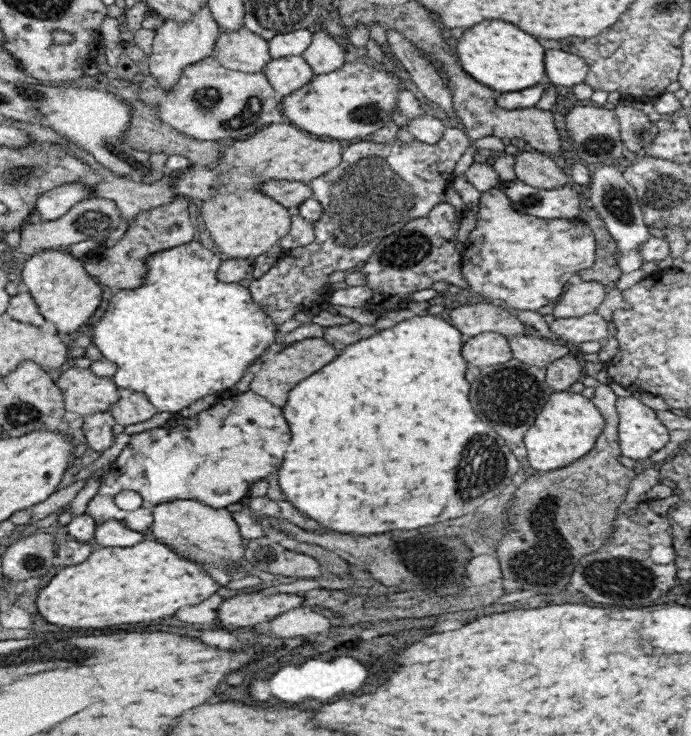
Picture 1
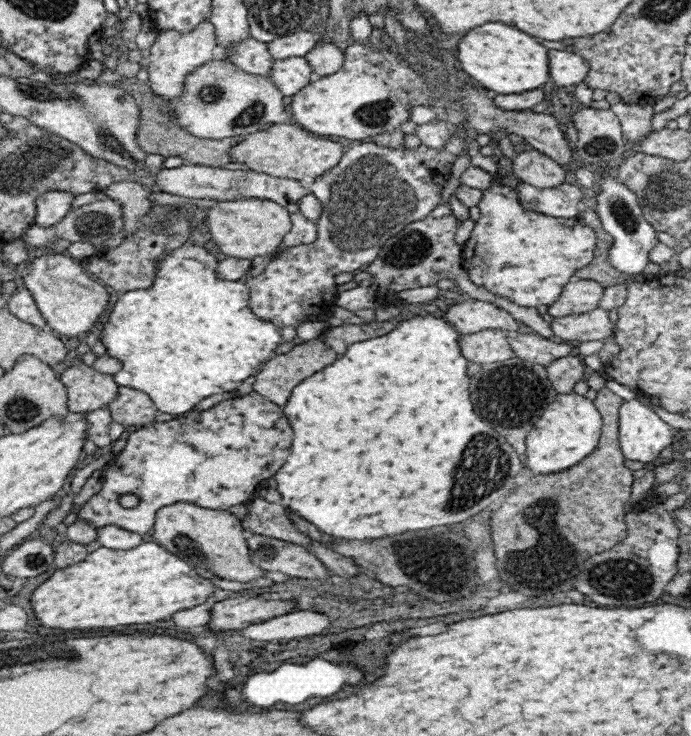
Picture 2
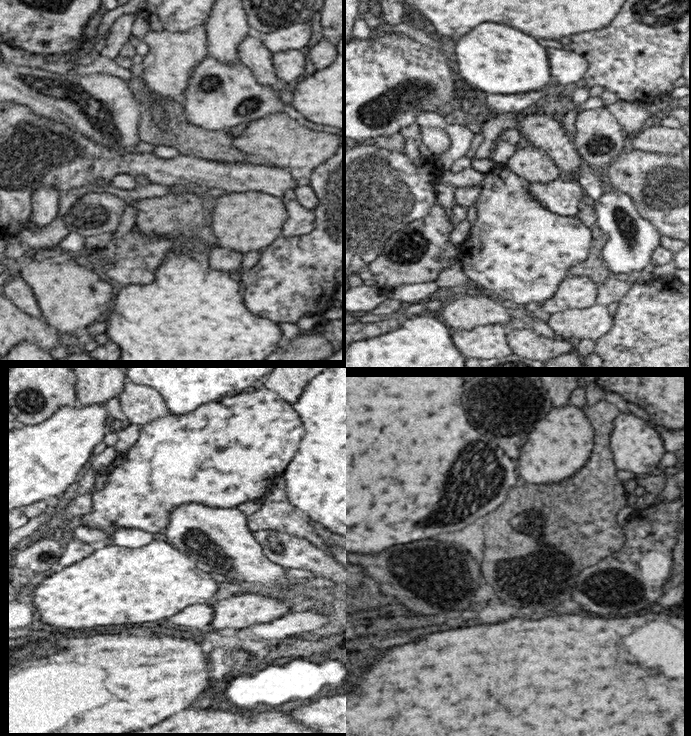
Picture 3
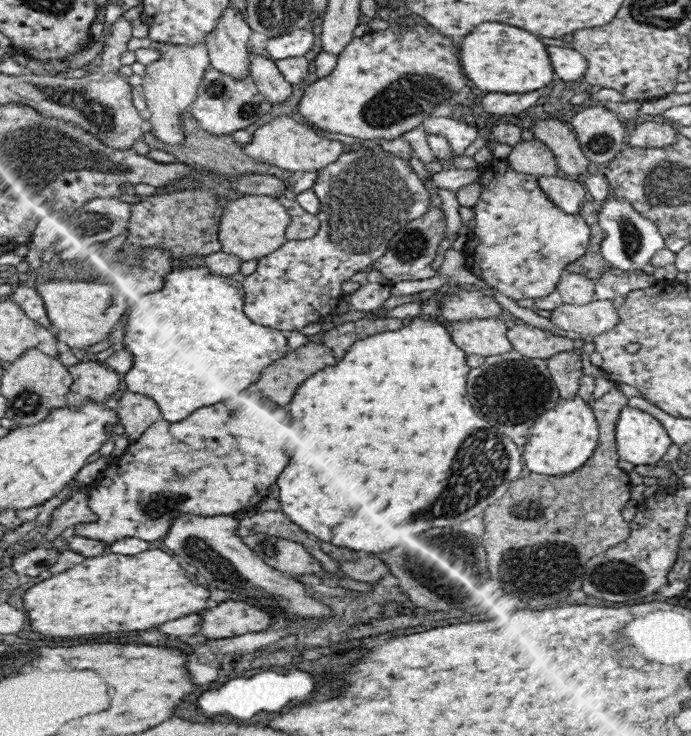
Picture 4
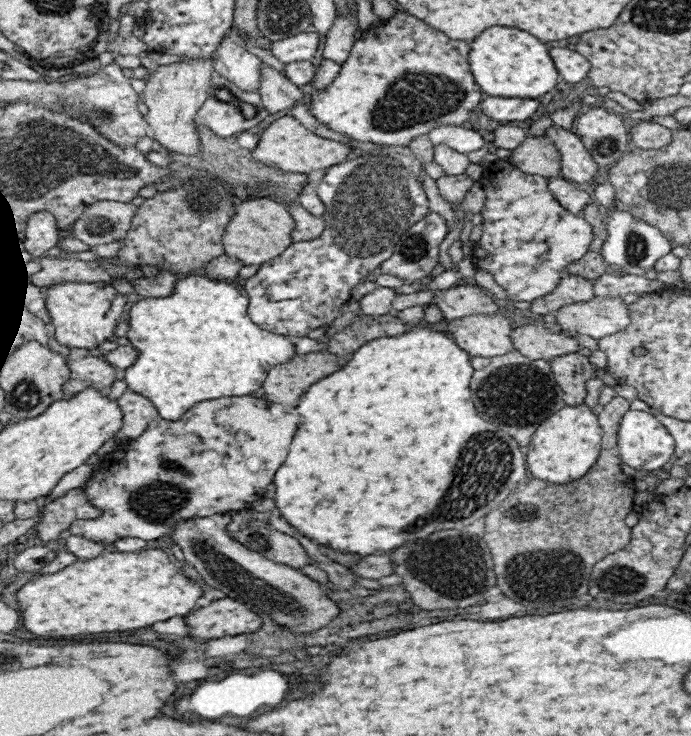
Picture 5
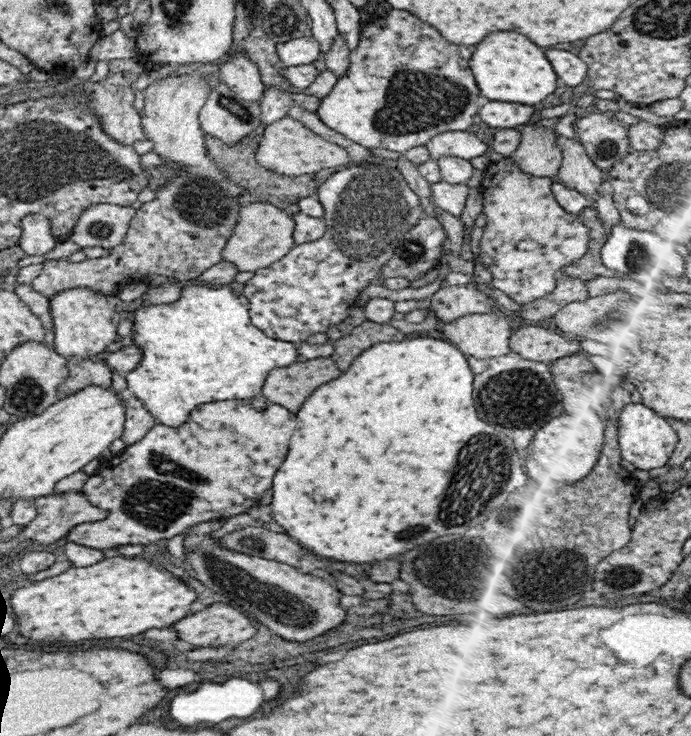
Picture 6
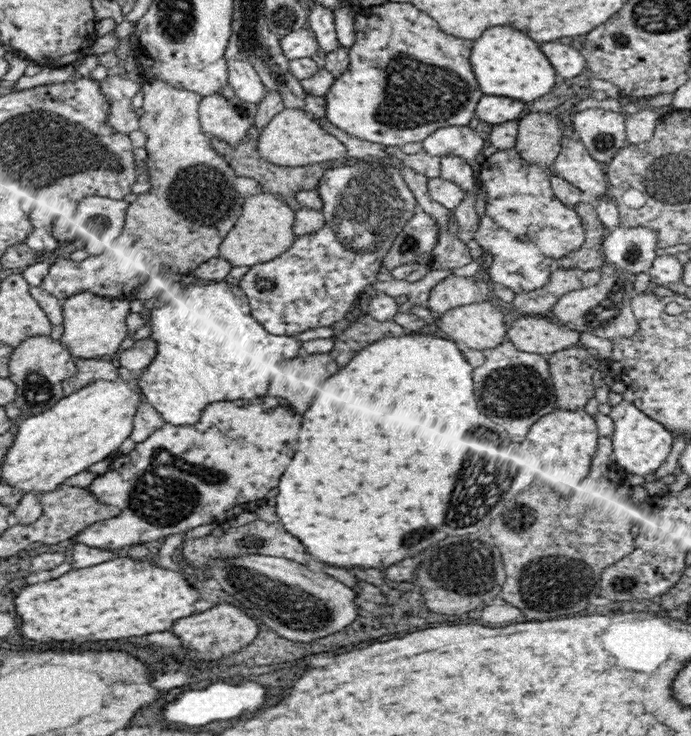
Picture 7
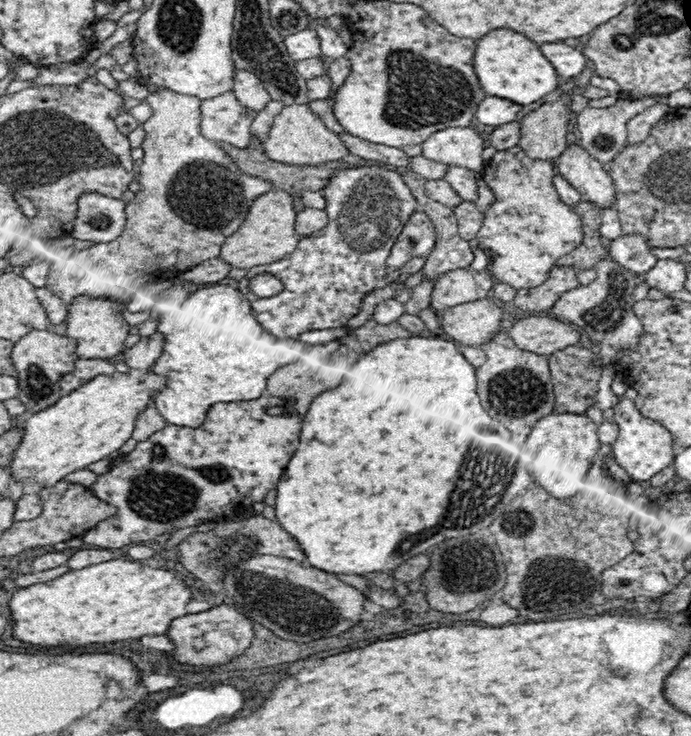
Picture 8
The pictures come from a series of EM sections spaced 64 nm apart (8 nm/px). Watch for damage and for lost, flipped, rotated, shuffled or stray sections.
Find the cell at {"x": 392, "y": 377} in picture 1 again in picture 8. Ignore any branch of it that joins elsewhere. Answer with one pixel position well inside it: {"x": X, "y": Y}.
{"x": 407, "y": 454}

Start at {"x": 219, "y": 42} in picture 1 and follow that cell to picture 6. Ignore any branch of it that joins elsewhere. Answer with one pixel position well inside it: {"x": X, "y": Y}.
{"x": 274, "y": 106}

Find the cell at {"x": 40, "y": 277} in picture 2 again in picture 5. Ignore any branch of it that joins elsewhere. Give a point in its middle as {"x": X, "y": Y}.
{"x": 86, "y": 314}

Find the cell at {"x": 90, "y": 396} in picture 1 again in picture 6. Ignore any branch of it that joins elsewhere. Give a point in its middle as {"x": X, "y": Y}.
{"x": 82, "y": 374}

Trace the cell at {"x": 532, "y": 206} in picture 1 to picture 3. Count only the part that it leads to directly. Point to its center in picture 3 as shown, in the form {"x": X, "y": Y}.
{"x": 561, "y": 198}

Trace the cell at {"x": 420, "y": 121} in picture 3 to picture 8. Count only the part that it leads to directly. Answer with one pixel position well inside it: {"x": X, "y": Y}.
{"x": 457, "y": 147}

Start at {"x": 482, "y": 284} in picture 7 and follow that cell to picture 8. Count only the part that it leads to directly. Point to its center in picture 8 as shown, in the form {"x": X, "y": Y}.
{"x": 462, "y": 286}

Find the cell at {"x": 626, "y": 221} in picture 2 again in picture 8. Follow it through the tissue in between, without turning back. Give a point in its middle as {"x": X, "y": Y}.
{"x": 633, "y": 252}

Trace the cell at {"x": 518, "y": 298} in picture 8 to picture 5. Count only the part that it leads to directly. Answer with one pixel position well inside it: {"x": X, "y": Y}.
{"x": 572, "y": 289}

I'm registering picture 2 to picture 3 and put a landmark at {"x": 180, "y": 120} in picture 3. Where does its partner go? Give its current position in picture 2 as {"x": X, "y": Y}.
{"x": 184, "y": 128}

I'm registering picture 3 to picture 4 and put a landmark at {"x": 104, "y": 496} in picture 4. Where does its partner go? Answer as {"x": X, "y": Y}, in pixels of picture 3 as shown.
{"x": 110, "y": 489}

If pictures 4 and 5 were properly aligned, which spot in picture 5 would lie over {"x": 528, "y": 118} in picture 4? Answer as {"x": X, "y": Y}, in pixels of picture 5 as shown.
{"x": 531, "y": 121}

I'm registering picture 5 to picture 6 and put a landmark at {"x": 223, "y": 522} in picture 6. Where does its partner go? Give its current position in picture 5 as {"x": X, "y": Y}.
{"x": 225, "y": 518}

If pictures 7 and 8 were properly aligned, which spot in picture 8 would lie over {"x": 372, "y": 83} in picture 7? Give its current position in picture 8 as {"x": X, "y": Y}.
{"x": 372, "y": 84}

